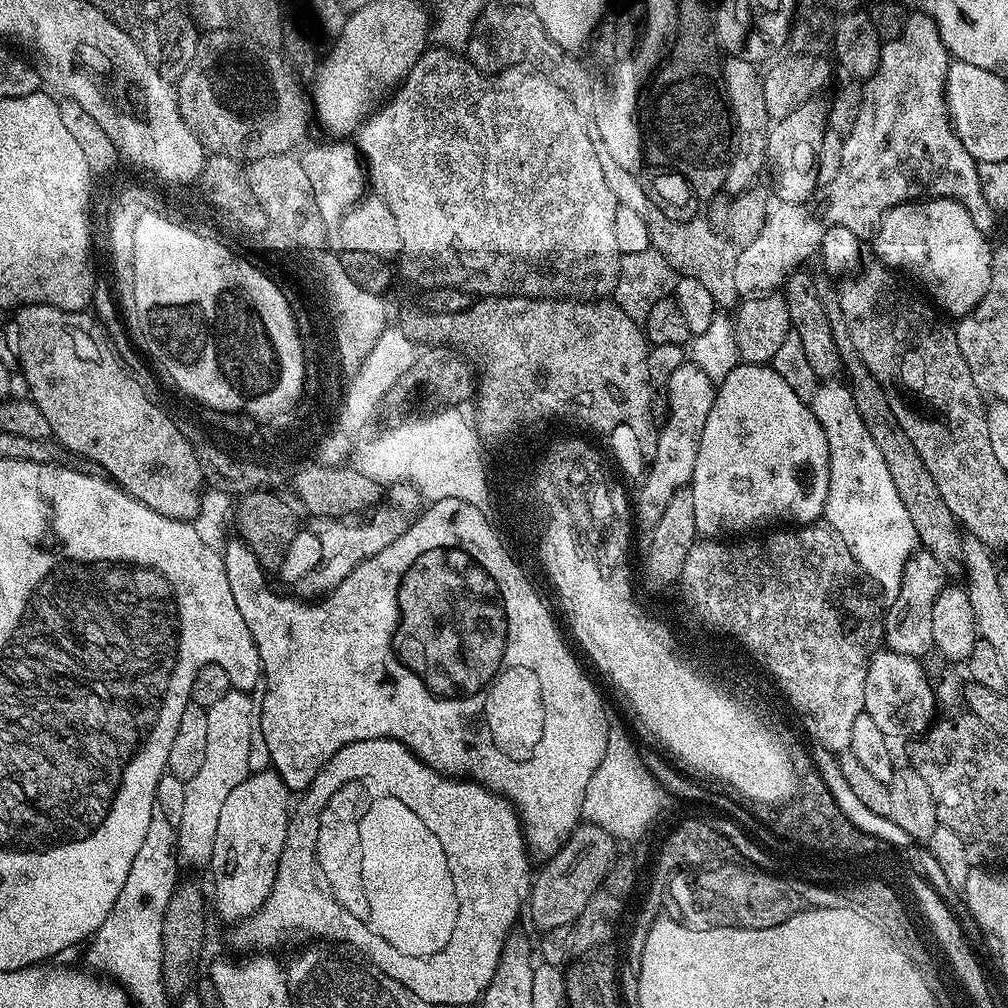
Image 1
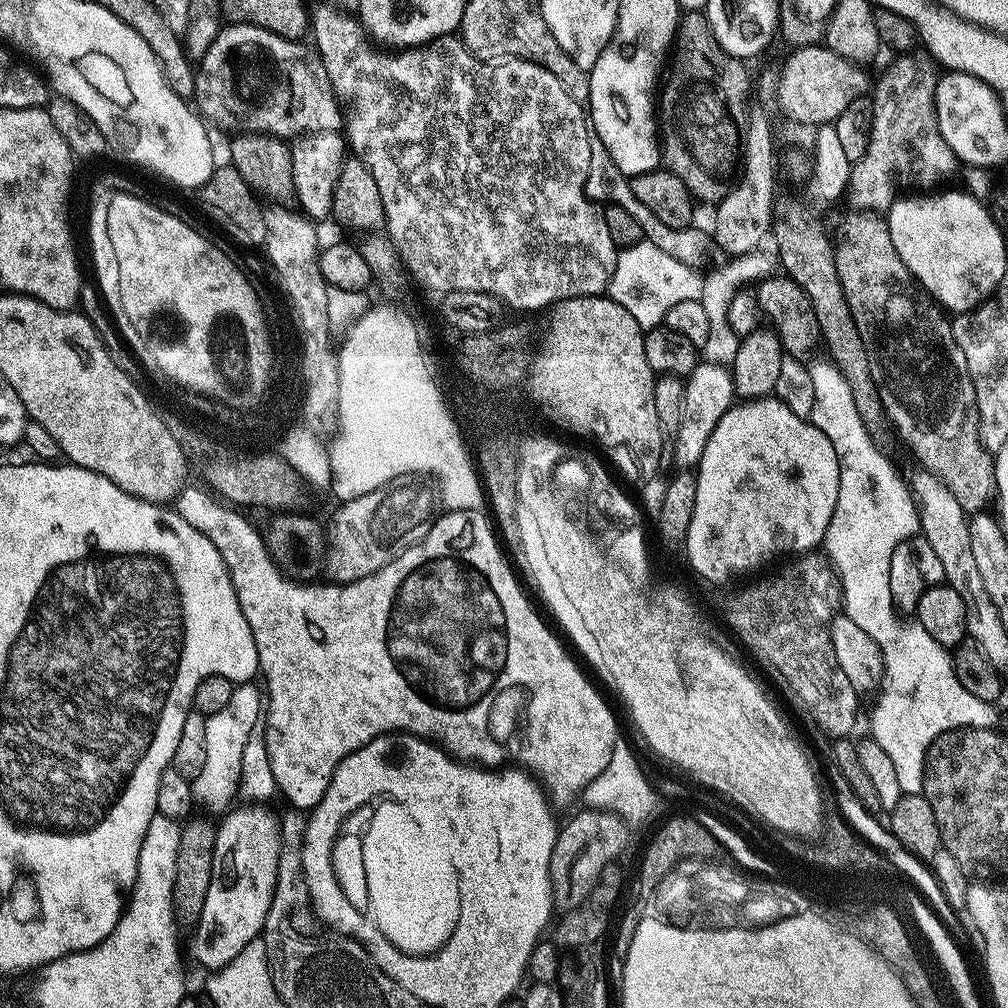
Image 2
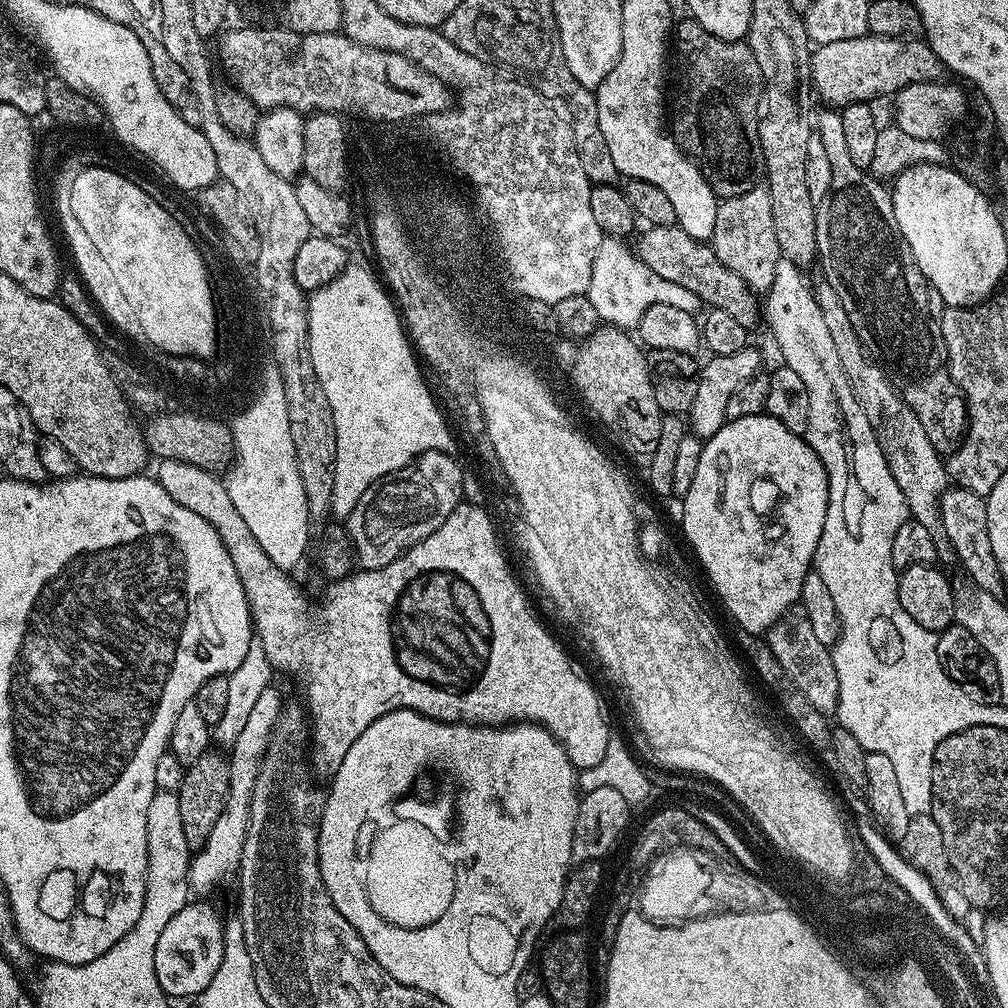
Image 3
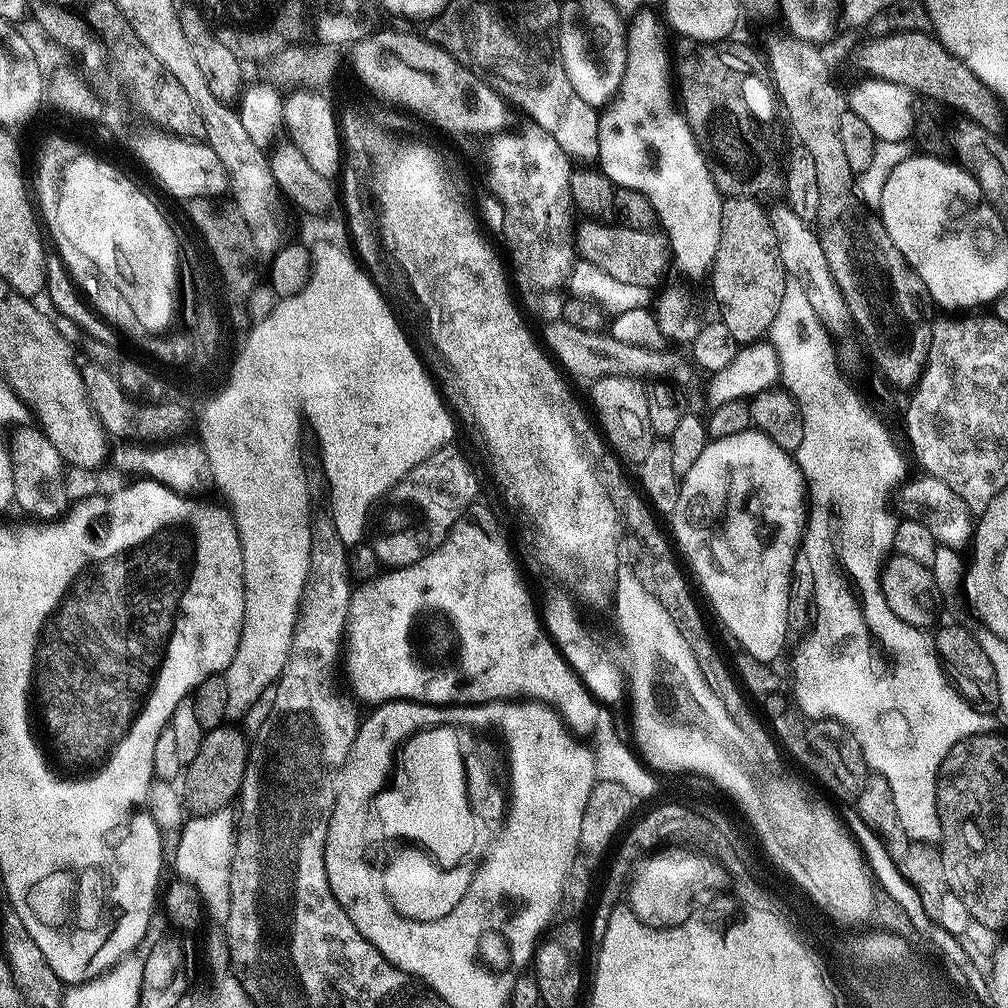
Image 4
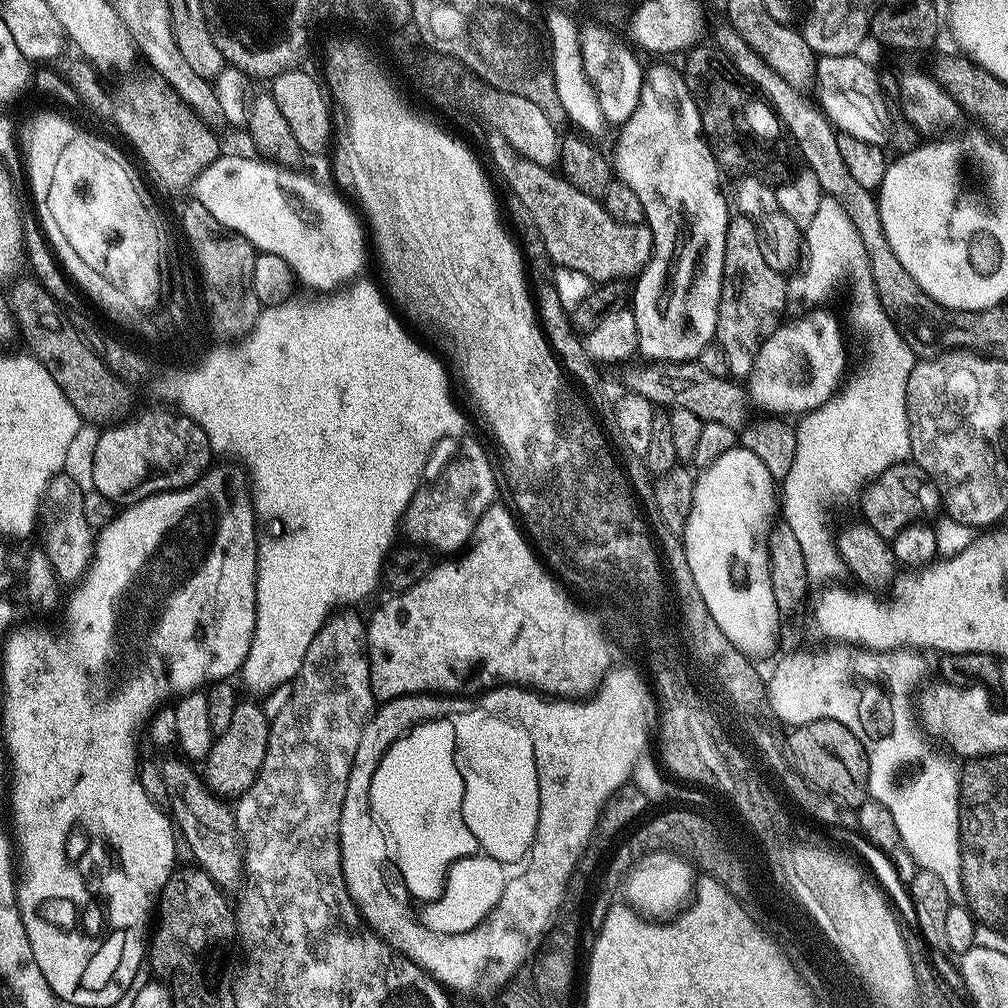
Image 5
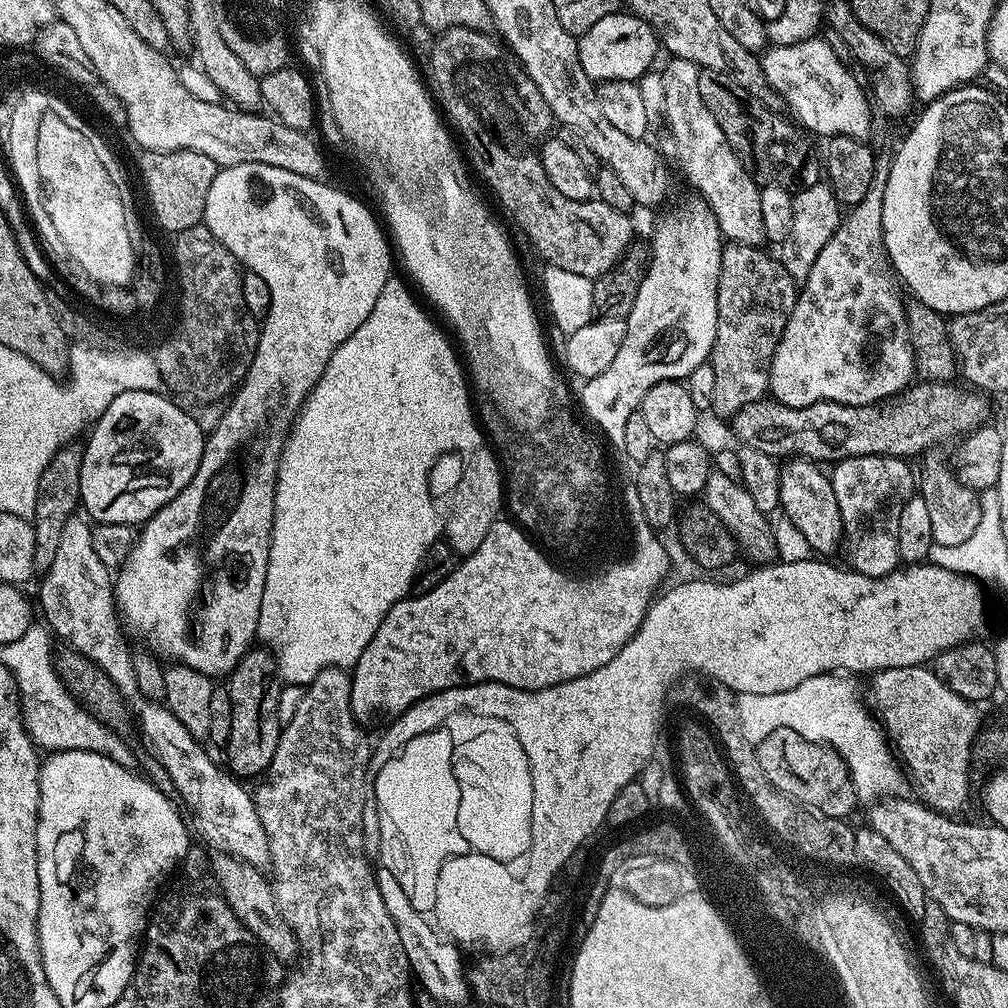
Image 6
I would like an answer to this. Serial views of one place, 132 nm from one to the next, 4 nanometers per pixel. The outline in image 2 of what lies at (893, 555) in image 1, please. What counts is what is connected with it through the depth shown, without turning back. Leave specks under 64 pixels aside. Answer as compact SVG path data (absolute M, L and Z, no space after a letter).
M823 358L824 360L811 361L808 364L808 373L810 374L810 382L814 382L814 410L810 417L810 423L818 426L818 430L822 430L822 434L826 434L830 442L834 446L835 453L838 454L839 460L839 494L838 502L835 504L834 514L831 516L830 526L827 527L827 533L824 535L823 549L833 571L836 573L838 586L846 586L846 596L848 603L842 606L843 613L845 613L856 626L859 626L862 631L866 632L874 644L880 648L881 658L888 664L886 668L886 680L884 680L884 694L880 700L880 708L874 714L874 729L869 731L871 739L875 740L886 753L890 755L890 759L896 768L898 780L903 795L921 795L924 788L924 768L925 758L928 756L928 748L934 742L934 738L938 738L943 732L949 732L955 728L991 728L995 729L996 724L1000 720L1000 716L996 713L998 710L996 704L990 702L982 702L982 698L974 698L974 694L970 694L970 690L966 690L966 686L962 686L962 682L958 682L958 678L952 669L952 658L949 649L943 648L938 642L934 642L934 638L930 638L930 634L926 634L926 628L920 623L916 622L911 617L902 618L894 604L889 607L874 608L874 588L876 588L876 580L878 580L878 588L886 590L886 585L889 584L890 574L890 559L894 552L894 547L898 546L898 542L904 541L908 537L912 537L919 533L920 516L917 514L915 500L912 499L911 489L909 485L898 476L897 470L893 464L888 460L887 456L878 448L872 441L873 433L865 426L862 418L858 415L858 406L854 404L854 394L850 390L850 382L846 382L846 378L832 363L831 359Z

